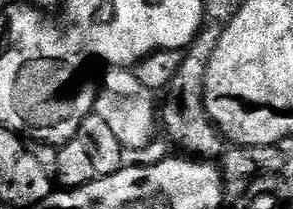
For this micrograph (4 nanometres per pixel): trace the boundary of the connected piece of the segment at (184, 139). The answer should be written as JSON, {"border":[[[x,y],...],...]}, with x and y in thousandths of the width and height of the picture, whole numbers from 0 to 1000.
{"border":[[[689,120],[686,148],[659,187],[659,215],[628,244],[611,344],[597,344],[590,397],[560,455],[563,512],[543,526],[543,565],[556,589],[560,636],[594,703],[604,699],[621,742],[655,746],[672,766],[741,766],[775,713],[771,665],[720,569],[700,512],[700,368],[720,268],[734,268],[734,230],[754,187],[754,144],[737,120]]]}

